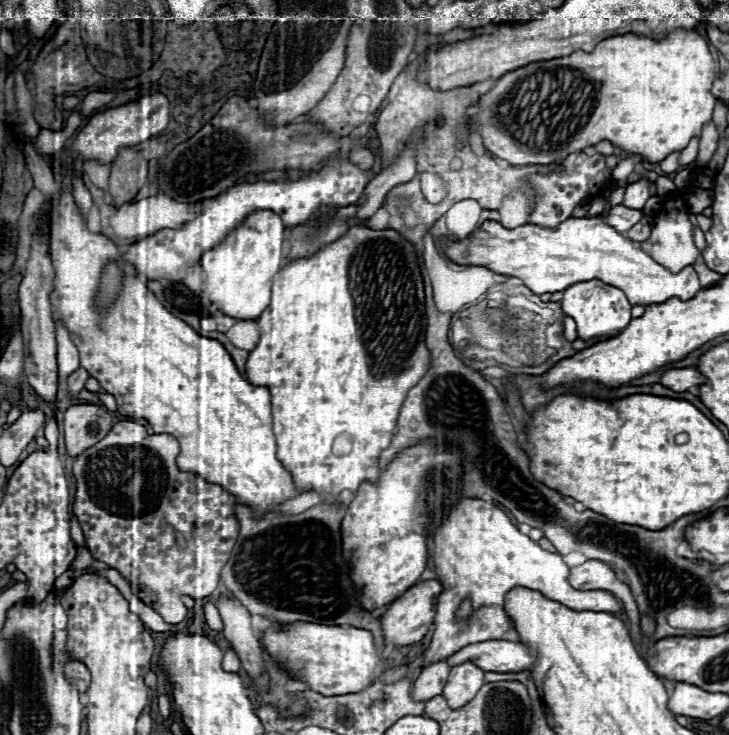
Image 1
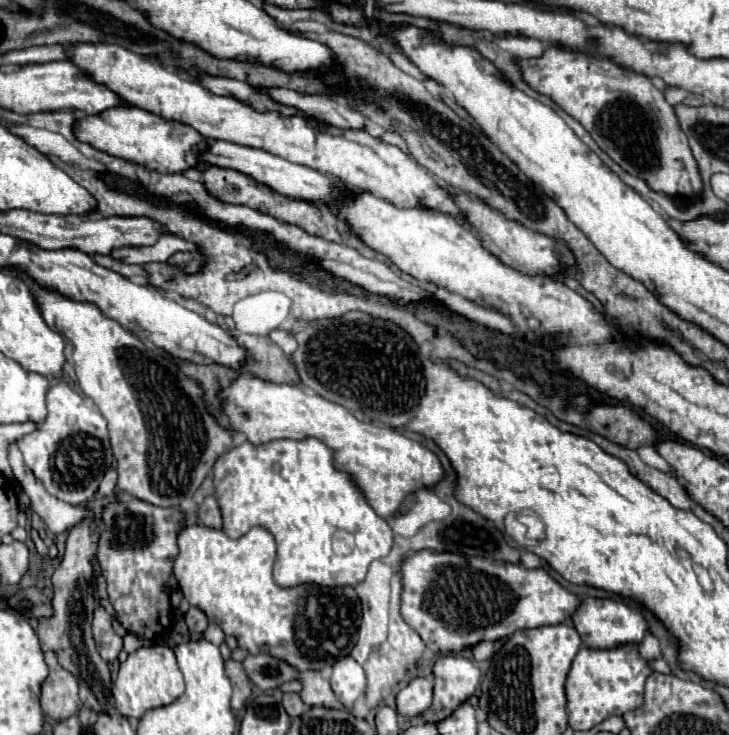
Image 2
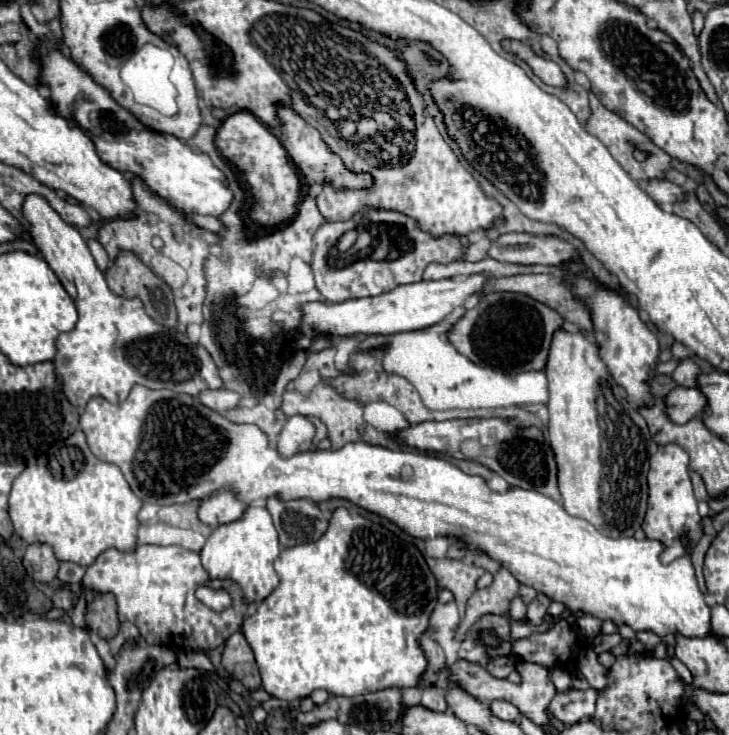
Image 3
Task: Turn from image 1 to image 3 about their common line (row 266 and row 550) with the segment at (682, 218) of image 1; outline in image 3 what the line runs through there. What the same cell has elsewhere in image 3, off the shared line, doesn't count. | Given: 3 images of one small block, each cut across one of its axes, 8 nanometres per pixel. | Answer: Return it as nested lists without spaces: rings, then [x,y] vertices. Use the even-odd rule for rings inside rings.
[[[678,444],[660,446],[650,458],[648,510],[642,530],[652,540],[668,540],[668,550],[664,550],[664,556],[660,558],[664,560],[664,564],[670,564],[684,554],[680,544],[676,544],[676,532],[680,532],[680,528],[692,528],[692,532],[696,532],[696,524],[700,524],[700,514],[688,476],[688,454]]]

